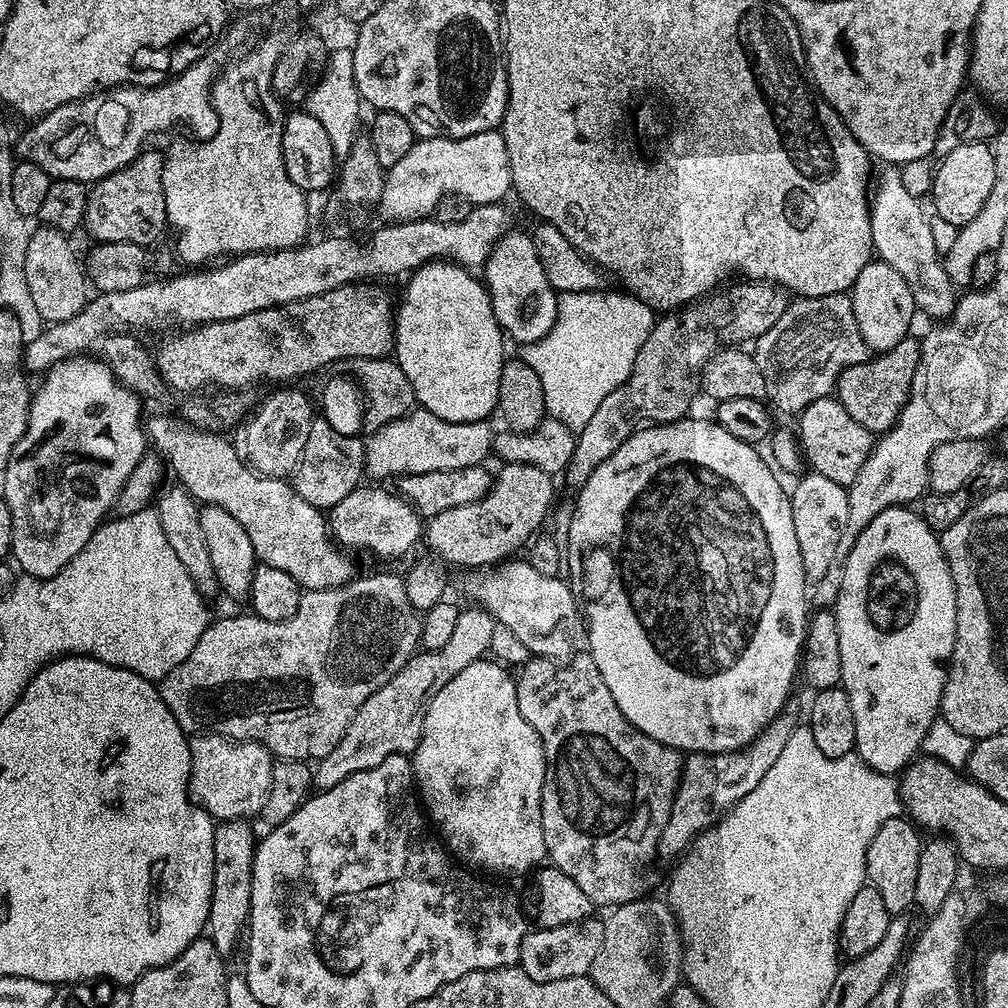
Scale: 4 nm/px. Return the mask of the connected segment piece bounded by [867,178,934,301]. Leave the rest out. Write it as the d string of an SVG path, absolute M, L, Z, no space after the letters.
M899 179L888 180L876 192L876 197L871 197L870 211L867 213L868 235L870 248L878 255L879 263L890 266L898 272L915 289L914 296L917 301L924 300L928 296L929 289L925 287L920 268L928 268L928 263L934 260L934 243L929 233L929 225L920 217L916 209L917 201L901 186Z

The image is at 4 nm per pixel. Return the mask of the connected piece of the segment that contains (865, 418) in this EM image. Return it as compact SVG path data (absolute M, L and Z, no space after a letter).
M893 350L890 352L882 352L873 355L873 360L864 360L853 362L844 369L834 380L834 396L840 401L841 406L844 407L846 414L858 422L866 429L869 434L883 434L891 427L893 420L896 419L898 411L898 396L896 400L896 391L901 391L902 380L900 384L900 356L899 351Z

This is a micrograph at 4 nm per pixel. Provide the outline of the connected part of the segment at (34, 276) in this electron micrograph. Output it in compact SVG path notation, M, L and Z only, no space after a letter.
M40 226L37 229L29 235L26 246L26 283L42 320L48 324L61 324L75 318L88 304L90 284L81 261L78 256L76 260L68 245L69 237L56 228Z

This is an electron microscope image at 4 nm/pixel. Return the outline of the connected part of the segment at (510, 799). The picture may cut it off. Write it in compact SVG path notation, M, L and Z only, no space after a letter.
M481 658L466 666L466 670L458 670L446 686L437 688L424 711L420 741L410 756L419 799L447 851L469 869L496 878L531 873L546 860L542 834L544 747L534 726L530 726L530 722L522 718L522 710L518 710L516 682L513 673L508 672L511 671L495 659Z

